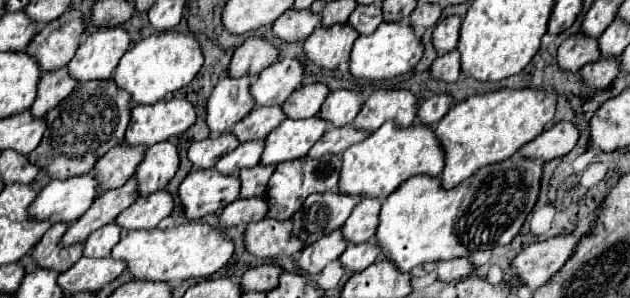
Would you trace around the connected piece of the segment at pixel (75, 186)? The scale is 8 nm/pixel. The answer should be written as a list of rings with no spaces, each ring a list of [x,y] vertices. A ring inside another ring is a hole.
[[[91,173],[77,175],[65,181],[47,183],[37,199],[29,205],[27,215],[35,221],[71,223],[77,221],[93,203],[97,195],[97,181]]]

